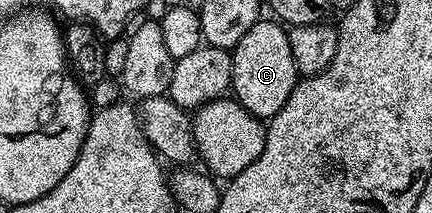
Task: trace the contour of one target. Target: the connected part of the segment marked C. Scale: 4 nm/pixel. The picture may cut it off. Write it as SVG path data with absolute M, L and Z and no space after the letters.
M258 19L251 27L251 31L247 31L247 35L243 35L243 39L239 39L239 43L231 51L233 54L232 96L252 117L262 119L274 117L282 109L283 103L287 103L287 99L291 99L291 91L299 80L299 74L295 67L295 55L291 55L291 43L286 26L273 19L265 20Z

